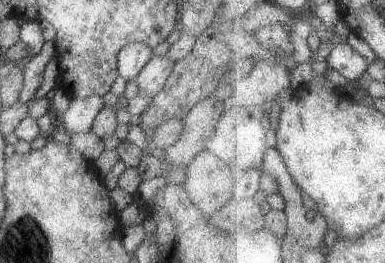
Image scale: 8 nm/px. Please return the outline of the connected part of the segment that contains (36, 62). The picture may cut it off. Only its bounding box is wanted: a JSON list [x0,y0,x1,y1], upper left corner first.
[19,42,56,104]

